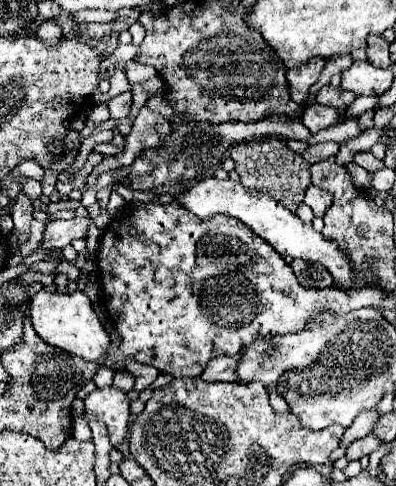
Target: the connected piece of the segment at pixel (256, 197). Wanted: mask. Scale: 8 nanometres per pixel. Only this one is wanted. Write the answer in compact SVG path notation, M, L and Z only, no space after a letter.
M204 178L200 182L188 186L184 192L174 194L174 200L182 208L194 212L202 220L212 218L214 214L234 216L240 222L244 222L256 236L260 236L270 246L274 246L278 254L290 256L290 258L302 258L302 260L308 260L308 262L320 262L320 264L324 264L328 268L332 278L336 282L342 282L344 286L358 286L360 284L360 280L352 274L346 256L338 250L338 246L334 246L334 242L324 240L324 236L320 232L316 232L308 224L302 224L296 214L286 210L280 202L272 200L264 192L256 192L252 188L244 188L240 182L232 182L230 178L226 178L226 180Z

